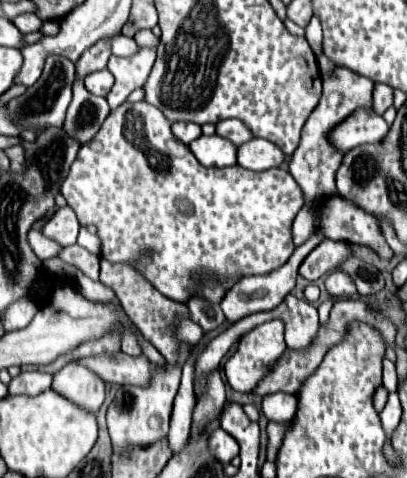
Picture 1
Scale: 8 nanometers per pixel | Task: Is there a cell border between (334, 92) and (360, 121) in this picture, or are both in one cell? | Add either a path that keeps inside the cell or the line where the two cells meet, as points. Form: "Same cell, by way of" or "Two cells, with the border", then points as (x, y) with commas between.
Two cells, with the border (343, 154), (341, 151), (331, 148), (327, 134), (338, 123), (344, 122), (358, 109), (372, 107)

